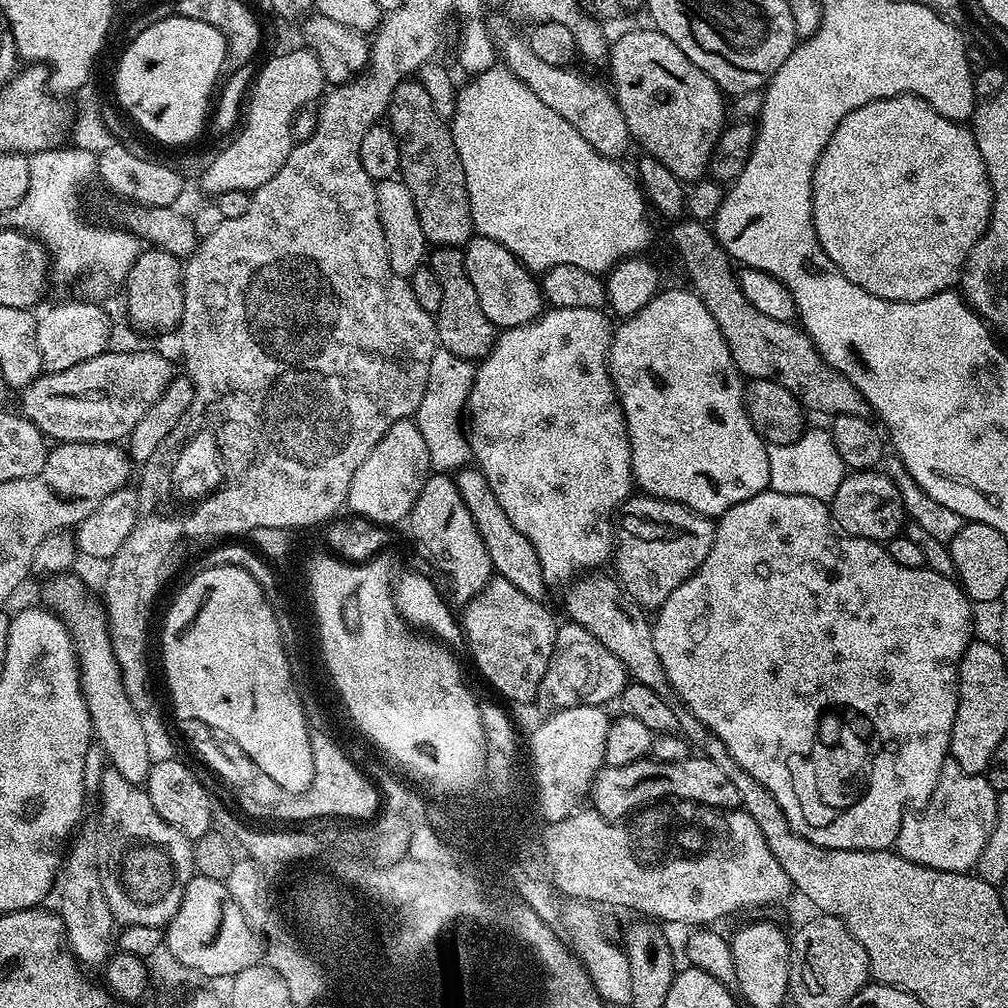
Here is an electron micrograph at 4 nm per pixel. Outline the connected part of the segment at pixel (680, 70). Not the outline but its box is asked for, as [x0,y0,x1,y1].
[606,28,726,182]

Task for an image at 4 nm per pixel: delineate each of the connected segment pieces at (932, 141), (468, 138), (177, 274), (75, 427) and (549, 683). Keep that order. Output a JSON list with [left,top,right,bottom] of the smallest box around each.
[[812,94,992,304],[450,66,652,274],[128,247,184,332],[19,350,174,443],[535,623,630,714]]

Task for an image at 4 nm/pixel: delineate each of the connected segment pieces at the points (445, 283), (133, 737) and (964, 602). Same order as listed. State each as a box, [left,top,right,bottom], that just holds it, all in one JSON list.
[[426,248,498,362],[43,574,153,785],[651,490,972,850]]

